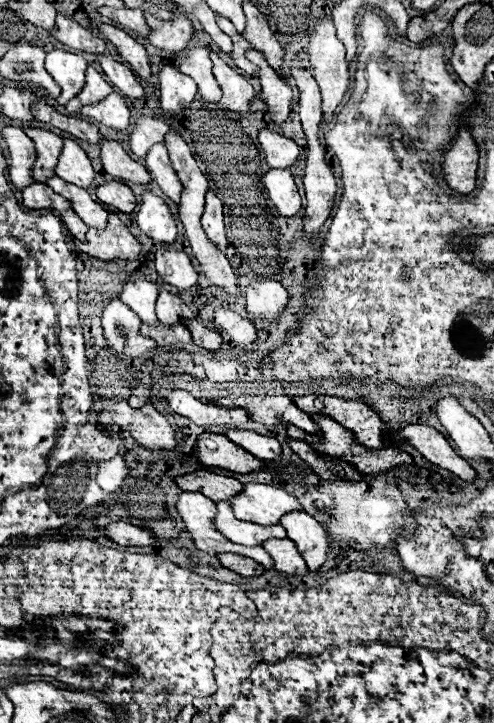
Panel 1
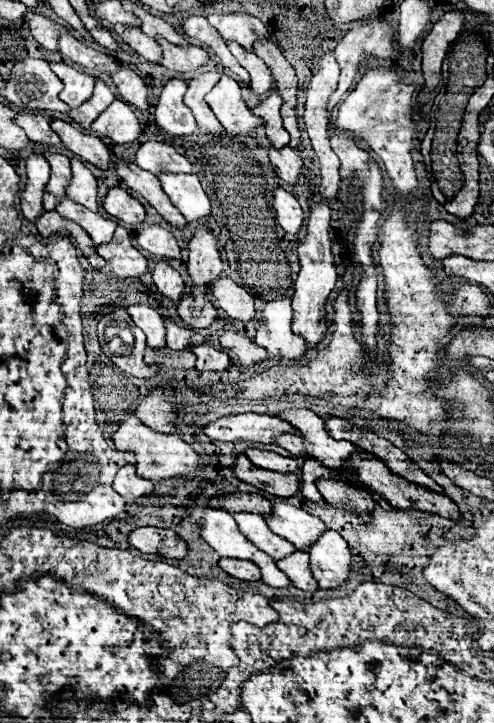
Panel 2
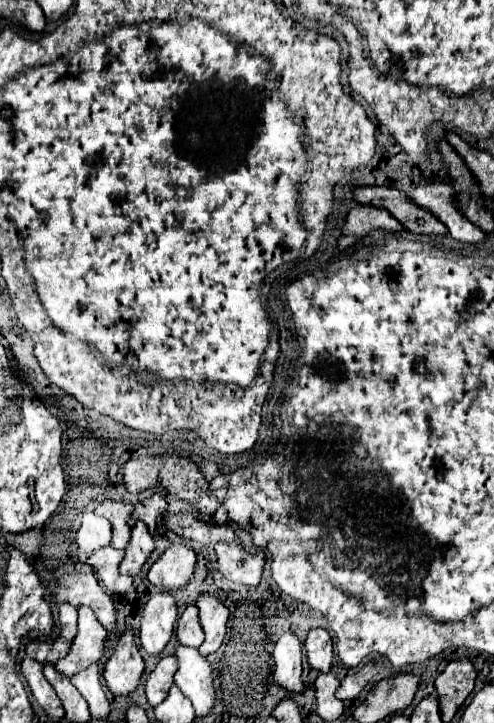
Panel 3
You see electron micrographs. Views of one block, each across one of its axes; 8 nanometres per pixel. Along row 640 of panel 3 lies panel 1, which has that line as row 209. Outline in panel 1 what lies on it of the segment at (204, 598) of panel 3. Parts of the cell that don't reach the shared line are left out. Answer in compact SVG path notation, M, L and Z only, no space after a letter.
M214 192L206 194L206 208L202 214L202 228L208 236L208 240L220 250L226 252L226 234L224 234L224 214L222 214L222 202L214 196Z

